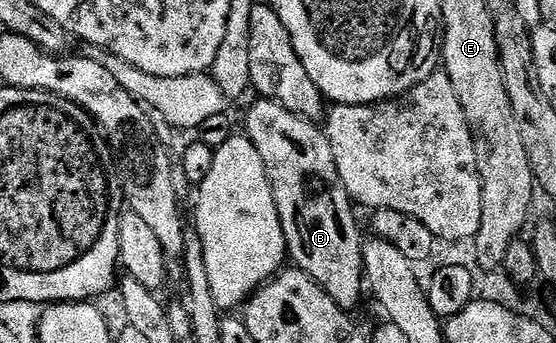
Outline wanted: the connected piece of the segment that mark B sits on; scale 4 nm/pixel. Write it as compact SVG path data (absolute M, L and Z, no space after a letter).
M260 97L258 101L252 104L251 111L247 114L245 134L257 148L267 174L271 178L273 196L277 204L281 228L285 232L290 261L298 269L306 272L323 289L324 295L334 305L344 306L350 312L354 311L355 305L363 298L363 290L365 294L363 269L365 238L364 235L359 235L359 226L355 223L356 207L351 201L350 192L345 188L337 172L337 160L333 156L333 148L329 144L326 133L320 127L318 130L315 127L318 125L312 119L270 98Z

